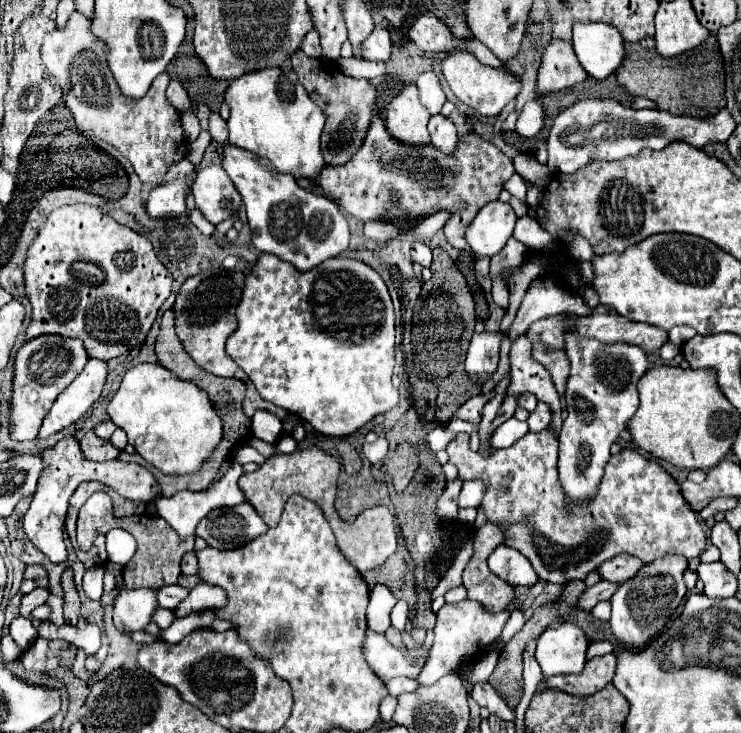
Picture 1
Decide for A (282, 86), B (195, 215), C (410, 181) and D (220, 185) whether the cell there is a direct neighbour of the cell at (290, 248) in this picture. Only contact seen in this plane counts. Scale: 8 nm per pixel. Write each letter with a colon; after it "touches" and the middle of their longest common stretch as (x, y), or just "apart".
A: touches (263, 158)
B: apart
C: touches (337, 204)
D: touches (232, 181)

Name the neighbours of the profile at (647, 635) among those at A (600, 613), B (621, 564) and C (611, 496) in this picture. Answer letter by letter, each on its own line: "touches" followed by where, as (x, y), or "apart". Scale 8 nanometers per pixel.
A: touches (610, 611)
B: touches (633, 575)
C: touches (669, 556)

